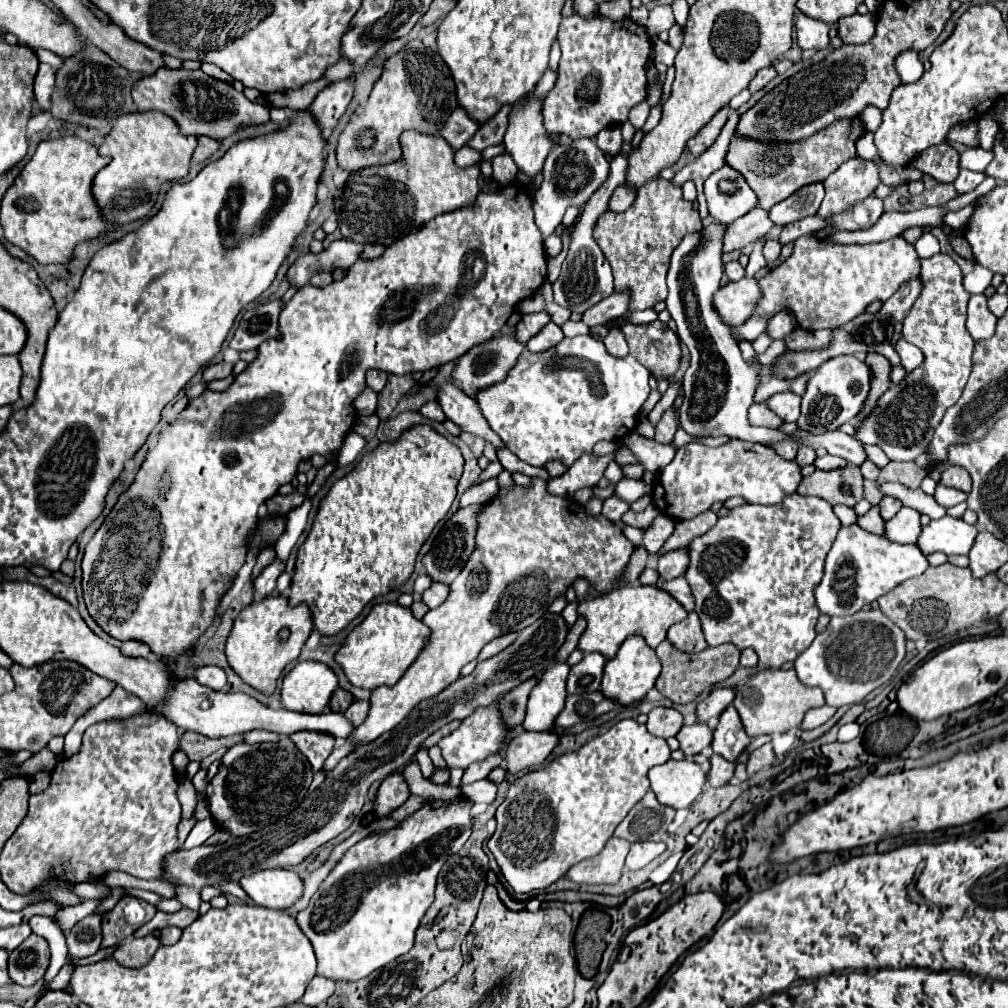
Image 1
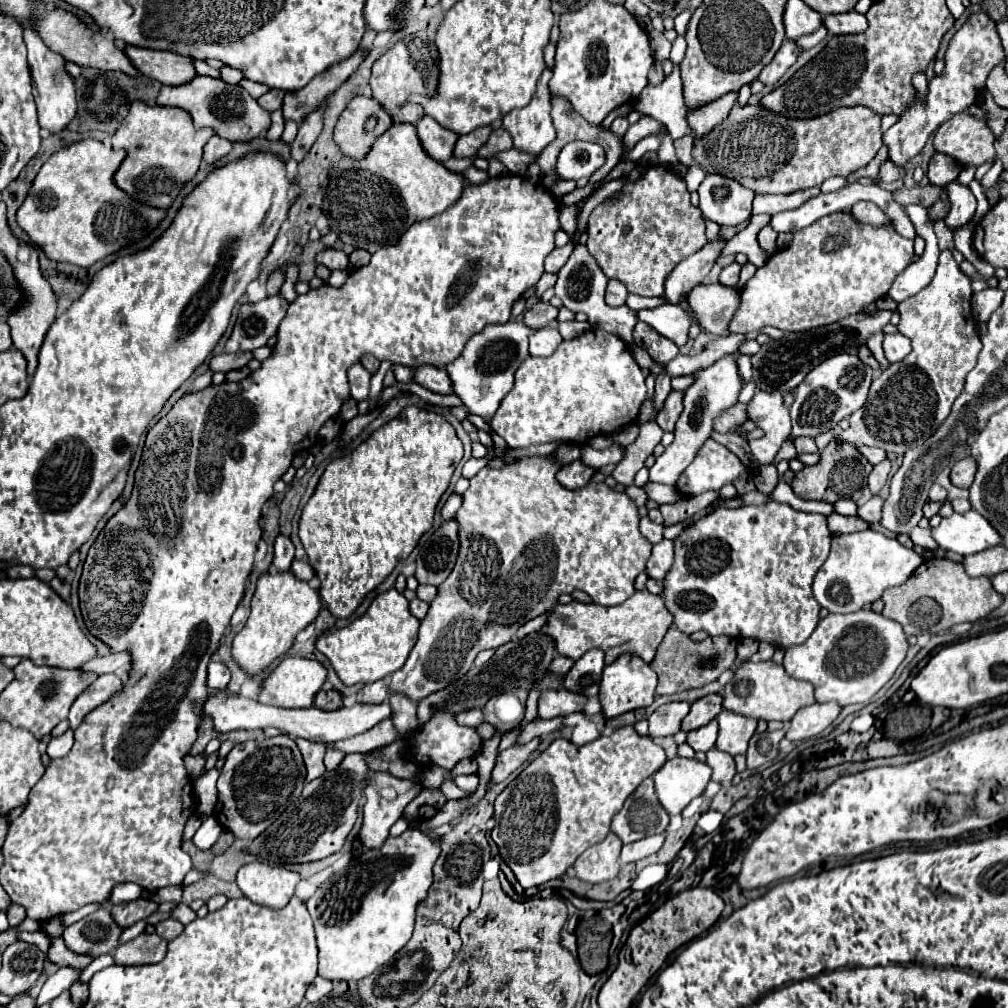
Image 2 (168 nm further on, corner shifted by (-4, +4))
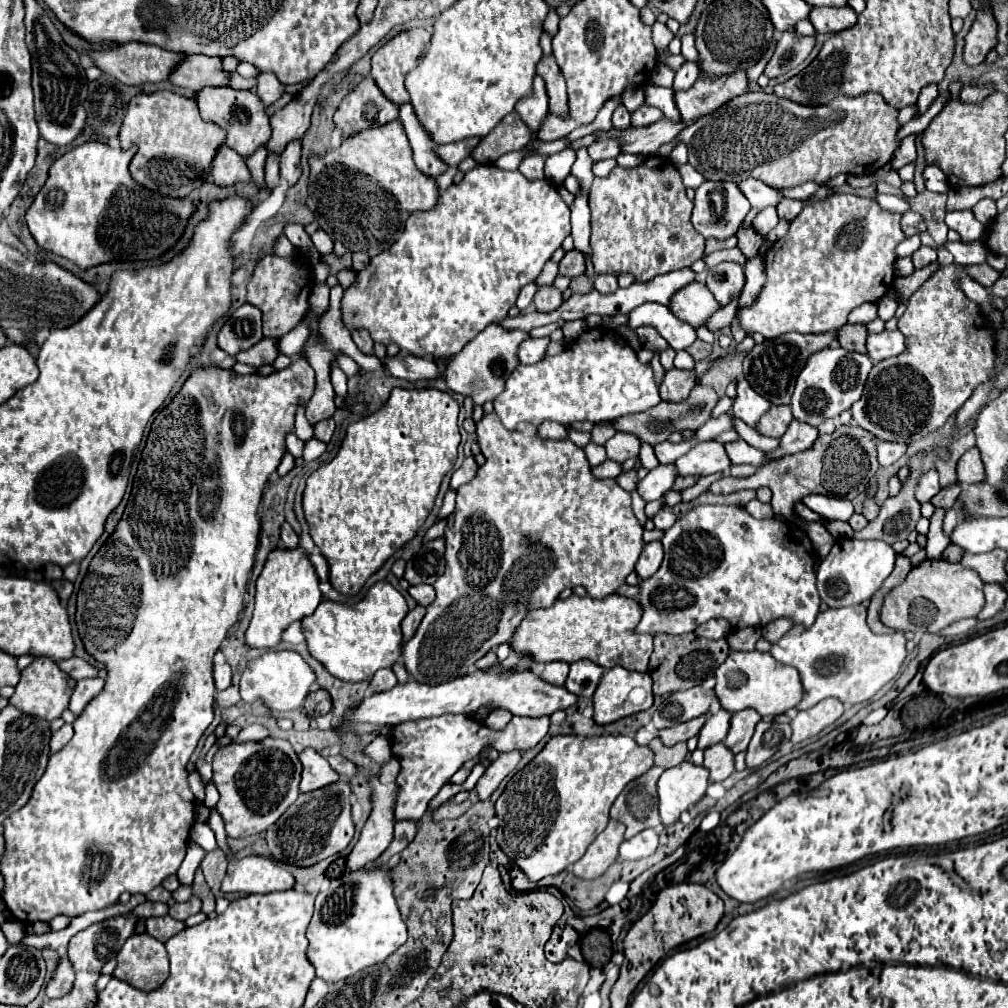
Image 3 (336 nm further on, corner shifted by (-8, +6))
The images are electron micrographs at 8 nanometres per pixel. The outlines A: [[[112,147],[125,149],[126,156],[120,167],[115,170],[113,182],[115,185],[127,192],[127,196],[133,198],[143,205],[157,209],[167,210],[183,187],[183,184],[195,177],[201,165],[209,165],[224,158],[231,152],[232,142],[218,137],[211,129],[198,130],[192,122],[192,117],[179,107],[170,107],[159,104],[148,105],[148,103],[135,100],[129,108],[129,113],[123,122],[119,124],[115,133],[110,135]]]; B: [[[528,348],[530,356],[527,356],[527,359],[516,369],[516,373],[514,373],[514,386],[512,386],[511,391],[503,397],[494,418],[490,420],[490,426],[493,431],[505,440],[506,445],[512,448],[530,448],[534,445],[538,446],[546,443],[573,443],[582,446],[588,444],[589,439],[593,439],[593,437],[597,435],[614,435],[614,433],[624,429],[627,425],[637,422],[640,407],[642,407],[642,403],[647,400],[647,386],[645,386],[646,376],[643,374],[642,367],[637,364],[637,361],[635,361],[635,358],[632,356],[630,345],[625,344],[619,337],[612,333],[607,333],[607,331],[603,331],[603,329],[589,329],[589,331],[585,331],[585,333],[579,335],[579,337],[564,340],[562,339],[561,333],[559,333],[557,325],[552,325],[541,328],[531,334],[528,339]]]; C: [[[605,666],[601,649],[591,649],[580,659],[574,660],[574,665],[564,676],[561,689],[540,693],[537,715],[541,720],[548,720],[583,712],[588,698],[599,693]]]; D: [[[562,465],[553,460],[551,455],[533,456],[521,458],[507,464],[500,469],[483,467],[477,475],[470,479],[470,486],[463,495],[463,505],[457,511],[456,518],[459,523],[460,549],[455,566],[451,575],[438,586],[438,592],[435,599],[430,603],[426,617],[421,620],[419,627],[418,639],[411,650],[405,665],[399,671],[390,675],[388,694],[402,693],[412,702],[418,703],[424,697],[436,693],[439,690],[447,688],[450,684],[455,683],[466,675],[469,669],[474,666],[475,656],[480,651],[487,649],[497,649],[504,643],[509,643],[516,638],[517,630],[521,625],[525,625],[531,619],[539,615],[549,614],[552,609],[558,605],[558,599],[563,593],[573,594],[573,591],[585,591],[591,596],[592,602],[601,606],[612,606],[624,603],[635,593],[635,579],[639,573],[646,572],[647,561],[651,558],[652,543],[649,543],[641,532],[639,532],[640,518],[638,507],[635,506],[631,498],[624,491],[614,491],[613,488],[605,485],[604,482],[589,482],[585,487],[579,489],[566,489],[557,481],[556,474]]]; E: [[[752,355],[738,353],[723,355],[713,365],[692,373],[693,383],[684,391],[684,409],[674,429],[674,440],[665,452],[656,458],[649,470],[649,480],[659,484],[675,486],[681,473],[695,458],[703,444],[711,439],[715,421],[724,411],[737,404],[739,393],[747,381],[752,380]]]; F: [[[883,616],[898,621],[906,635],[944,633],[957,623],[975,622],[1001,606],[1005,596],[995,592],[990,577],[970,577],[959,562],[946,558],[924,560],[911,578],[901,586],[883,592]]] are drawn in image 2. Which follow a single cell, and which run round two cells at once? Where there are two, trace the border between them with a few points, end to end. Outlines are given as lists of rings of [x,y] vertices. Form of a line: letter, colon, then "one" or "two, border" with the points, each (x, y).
A: two, border (214, 134), (203, 147), (201, 155), (203, 164)
B: two, border (563, 339), (551, 354), (546, 356), (530, 356)
C: two, border (561, 686), (575, 692), (588, 697)
D: one
E: two, border (736, 355), (738, 374), (745, 383)
F: one

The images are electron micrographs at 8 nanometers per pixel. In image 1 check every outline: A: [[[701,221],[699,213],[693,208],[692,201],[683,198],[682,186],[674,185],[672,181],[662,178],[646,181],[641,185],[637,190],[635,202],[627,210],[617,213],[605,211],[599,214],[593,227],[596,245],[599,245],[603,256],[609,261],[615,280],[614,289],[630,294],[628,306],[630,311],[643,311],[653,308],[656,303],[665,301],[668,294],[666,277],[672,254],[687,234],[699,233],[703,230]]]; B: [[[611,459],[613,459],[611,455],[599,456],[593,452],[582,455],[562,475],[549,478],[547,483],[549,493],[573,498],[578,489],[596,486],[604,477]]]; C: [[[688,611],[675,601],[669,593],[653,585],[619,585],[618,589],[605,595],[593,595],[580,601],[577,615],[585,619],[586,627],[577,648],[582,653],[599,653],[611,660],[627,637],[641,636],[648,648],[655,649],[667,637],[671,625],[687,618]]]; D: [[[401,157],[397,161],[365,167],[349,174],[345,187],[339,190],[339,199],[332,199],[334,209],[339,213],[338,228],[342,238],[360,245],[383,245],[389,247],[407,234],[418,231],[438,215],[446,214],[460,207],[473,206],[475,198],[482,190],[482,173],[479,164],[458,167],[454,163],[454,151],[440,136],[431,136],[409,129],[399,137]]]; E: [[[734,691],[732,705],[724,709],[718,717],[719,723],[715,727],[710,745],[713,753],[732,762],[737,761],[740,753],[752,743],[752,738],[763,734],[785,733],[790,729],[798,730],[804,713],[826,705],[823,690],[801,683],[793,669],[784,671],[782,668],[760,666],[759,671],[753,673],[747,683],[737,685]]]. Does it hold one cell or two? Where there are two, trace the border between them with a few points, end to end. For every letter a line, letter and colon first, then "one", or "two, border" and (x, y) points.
A: one
B: one
C: one
D: one
E: two, border (732, 705), (742, 727), (751, 738)

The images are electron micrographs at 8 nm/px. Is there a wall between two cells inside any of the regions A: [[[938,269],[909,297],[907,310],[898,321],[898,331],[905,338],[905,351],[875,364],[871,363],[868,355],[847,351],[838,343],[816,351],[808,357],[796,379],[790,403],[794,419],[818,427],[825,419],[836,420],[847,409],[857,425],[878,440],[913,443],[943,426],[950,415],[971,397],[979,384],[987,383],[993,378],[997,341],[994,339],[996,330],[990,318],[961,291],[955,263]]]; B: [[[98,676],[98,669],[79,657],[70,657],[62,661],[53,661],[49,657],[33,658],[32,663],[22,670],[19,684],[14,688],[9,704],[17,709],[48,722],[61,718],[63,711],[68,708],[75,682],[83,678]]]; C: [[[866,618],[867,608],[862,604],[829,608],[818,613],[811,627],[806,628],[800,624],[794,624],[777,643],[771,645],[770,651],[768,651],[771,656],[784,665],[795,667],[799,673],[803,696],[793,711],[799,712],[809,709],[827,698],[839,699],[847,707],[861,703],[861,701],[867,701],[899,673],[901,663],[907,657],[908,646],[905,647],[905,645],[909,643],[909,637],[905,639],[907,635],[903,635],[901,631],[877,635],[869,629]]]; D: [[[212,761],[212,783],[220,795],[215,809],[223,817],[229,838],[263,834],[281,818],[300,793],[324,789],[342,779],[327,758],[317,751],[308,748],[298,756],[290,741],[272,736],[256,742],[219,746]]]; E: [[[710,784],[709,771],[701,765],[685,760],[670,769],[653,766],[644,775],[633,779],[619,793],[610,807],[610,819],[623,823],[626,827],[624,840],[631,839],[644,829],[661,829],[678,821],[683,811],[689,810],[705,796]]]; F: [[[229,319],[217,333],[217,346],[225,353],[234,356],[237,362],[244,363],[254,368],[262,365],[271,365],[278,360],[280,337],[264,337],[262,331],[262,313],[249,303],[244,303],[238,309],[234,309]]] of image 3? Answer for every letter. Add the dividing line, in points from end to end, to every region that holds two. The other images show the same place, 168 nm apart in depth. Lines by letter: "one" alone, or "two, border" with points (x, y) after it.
A: two, border (874, 364), (866, 376), (861, 397), (850, 407), (850, 410)
B: two, border (57, 662), (56, 664), (61, 669), (76, 680)
C: one
D: two, border (299, 756), (301, 773), (298, 790), (300, 792)
E: two, border (665, 769), (657, 780), (657, 810), (660, 821), (663, 824)
F: two, border (264, 337), (254, 345), (240, 350), (234, 356)

